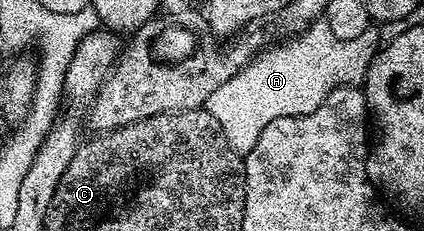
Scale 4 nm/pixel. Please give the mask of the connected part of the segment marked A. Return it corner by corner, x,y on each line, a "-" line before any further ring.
325,19
313,21
294,35
299,37
294,37
283,45
274,45
271,49
263,48
253,61
249,61
239,73
232,75
228,83
212,91
204,108
212,115
212,119
216,119
216,123
220,123
222,134
228,139
230,146
240,155
248,154
252,151
252,147
256,147
256,139
260,139
260,131
264,131
268,123
276,119
299,117
316,111
316,107
320,107
326,96
336,88
361,86
366,80
368,67
380,48
376,29
368,28
364,31
364,35
359,35
357,39
345,41
336,39
336,35
332,35
332,27
328,27

